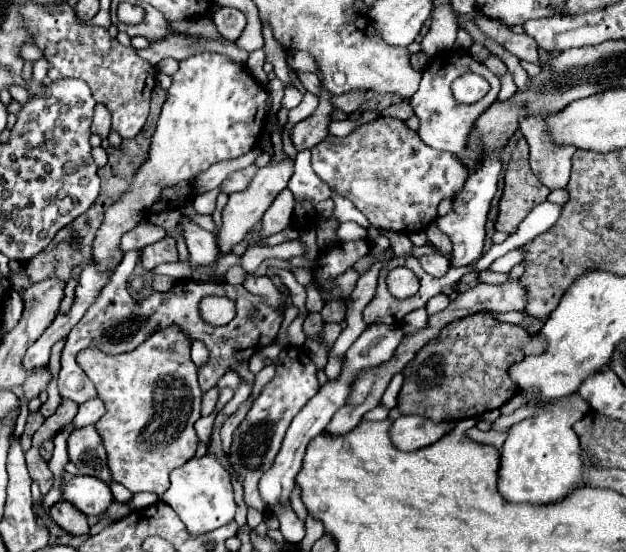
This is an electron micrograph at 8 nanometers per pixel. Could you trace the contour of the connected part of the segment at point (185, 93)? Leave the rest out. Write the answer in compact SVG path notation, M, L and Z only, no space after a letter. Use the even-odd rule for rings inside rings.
M202 52L182 60L166 92L166 102L152 136L150 158L138 170L130 190L106 210L94 240L94 264L102 268L116 268L120 264L120 236L144 220L144 210L160 198L162 188L190 180L214 162L246 154L262 134L266 98L266 88L250 70L244 64L232 62L228 56Z

